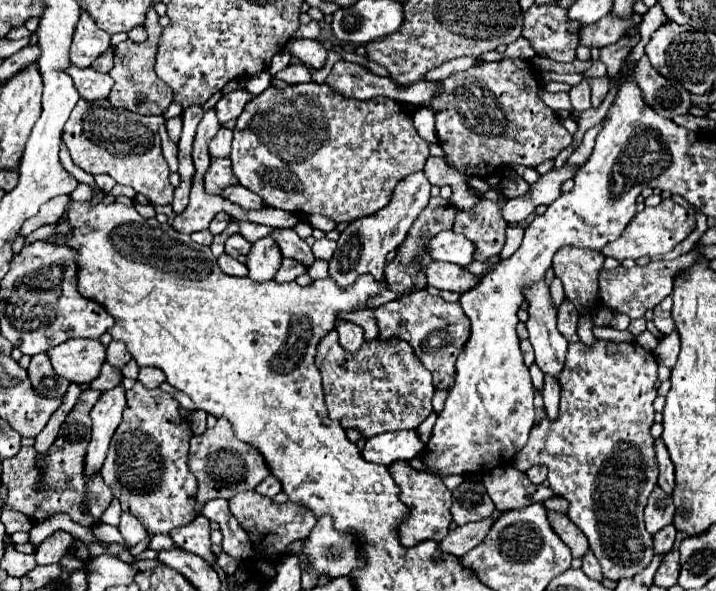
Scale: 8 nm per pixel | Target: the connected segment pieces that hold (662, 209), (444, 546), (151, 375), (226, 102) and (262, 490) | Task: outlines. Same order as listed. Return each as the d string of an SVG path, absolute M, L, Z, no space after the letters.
M663 200L659 206L655 208L645 208L641 212L637 212L633 216L633 220L627 224L627 228L623 230L623 234L607 244L601 252L605 256L611 256L619 262L623 262L625 258L641 258L641 256L651 256L651 258L657 258L657 256L663 256L667 252L671 252L679 242L683 242L691 232L695 230L695 214L679 204L675 204L673 200Z
M495 510L487 520L479 520L479 522L471 522L471 524L465 524L465 526L457 526L453 528L445 540L441 540L441 550L443 552L449 552L457 558L465 556L471 548L475 548L477 544L481 544L487 536L487 532L491 530L491 526L495 524L495 520L501 516L503 512Z
M147 366L147 368L141 368L141 370L139 370L137 380L139 380L145 388L157 388L157 386L165 380L165 376L163 376L163 372L159 372L159 368Z
M235 90L235 92L225 94L215 106L219 122L225 124L227 120L237 120L237 116L243 112L247 100L251 100L251 96L245 90Z
M267 476L261 484L257 484L255 492L259 492L261 496L267 496L267 498L273 498L275 494L281 492L281 484L279 484L279 480L275 476Z

